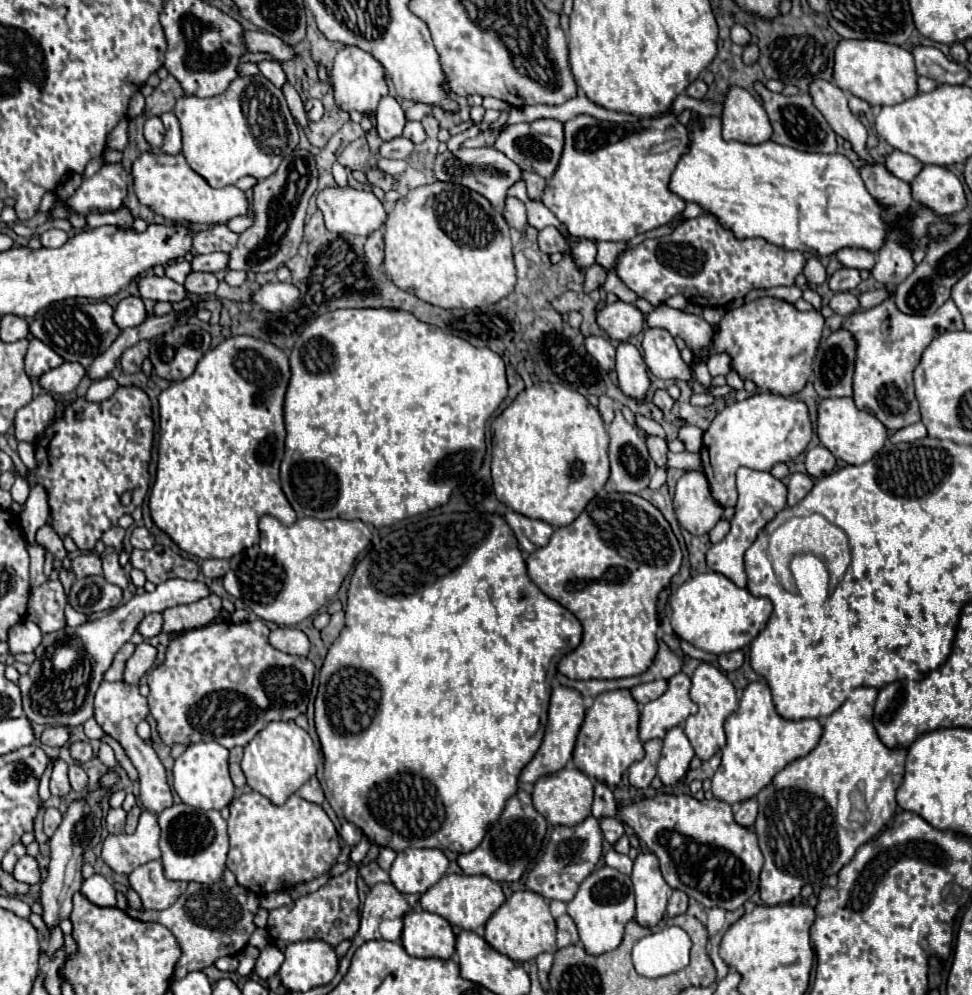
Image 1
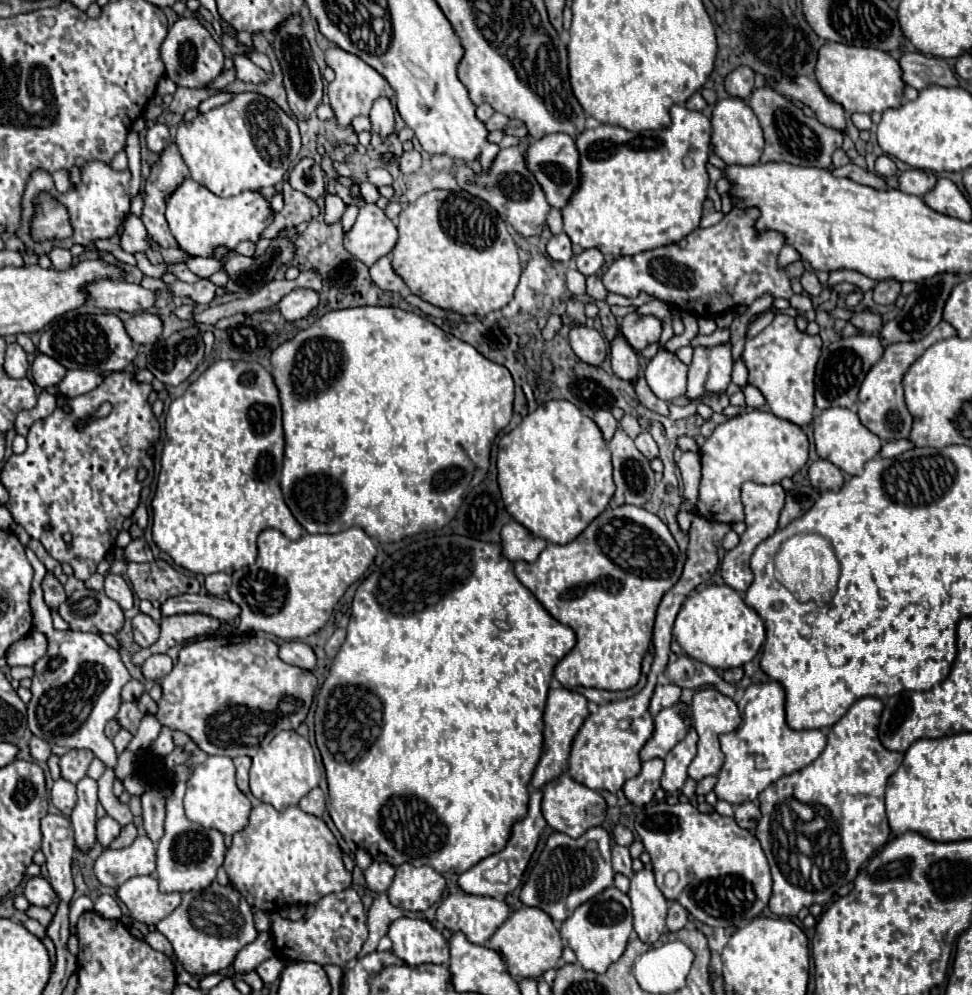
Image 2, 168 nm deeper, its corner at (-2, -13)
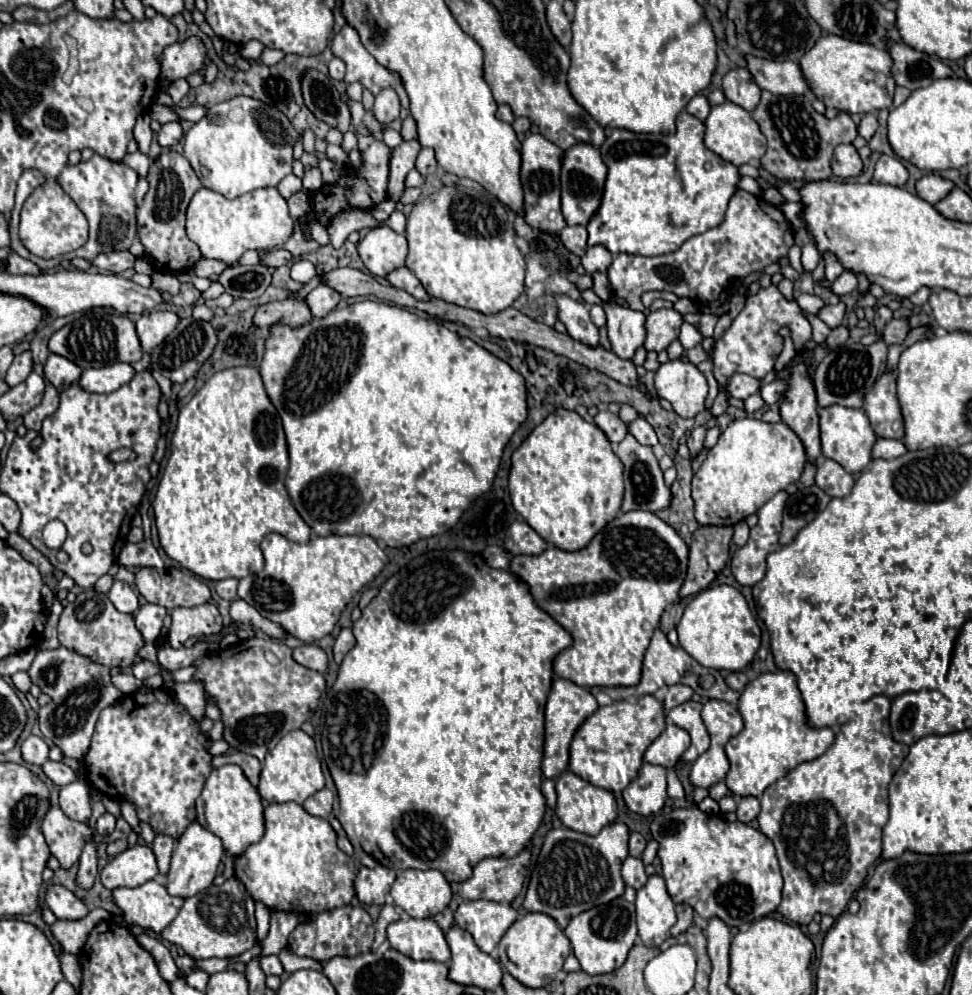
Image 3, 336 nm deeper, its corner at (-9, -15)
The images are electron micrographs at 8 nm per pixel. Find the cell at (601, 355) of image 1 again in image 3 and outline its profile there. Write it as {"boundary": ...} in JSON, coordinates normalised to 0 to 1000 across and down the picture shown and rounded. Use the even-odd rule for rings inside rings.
{"boundary":[[[569,295],[569,299],[573,304],[573,320],[581,326],[583,336],[590,342],[596,342],[606,348],[614,348],[616,346],[616,332],[608,324],[604,308],[600,308],[600,304],[585,299],[583,295]]]}

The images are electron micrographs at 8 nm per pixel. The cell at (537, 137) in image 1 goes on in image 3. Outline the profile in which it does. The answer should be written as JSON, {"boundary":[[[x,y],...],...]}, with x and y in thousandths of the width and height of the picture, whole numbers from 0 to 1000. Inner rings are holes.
{"boundary":[[[594,145],[585,151],[581,151],[579,167],[577,167],[577,205],[579,205],[579,217],[583,225],[606,225],[614,209],[618,207],[618,193],[622,187],[624,169],[618,161],[618,153],[614,153],[608,145]]]}

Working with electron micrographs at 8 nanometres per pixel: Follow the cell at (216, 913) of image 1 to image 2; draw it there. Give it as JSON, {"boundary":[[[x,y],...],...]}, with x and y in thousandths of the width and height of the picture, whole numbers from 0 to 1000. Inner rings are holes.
{"boundary":[[[224,886],[212,894],[189,898],[187,909],[163,927],[160,935],[175,945],[183,969],[198,981],[214,981],[239,971],[243,959],[265,941],[259,911],[241,890],[226,890]]]}

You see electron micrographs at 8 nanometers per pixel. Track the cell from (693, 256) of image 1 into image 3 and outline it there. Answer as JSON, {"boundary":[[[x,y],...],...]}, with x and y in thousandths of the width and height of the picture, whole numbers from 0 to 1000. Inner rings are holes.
{"boundary":[[[758,191],[750,203],[750,211],[742,227],[709,239],[690,255],[672,259],[635,255],[627,267],[627,281],[631,295],[645,302],[651,312],[664,312],[659,306],[659,295],[668,291],[686,291],[694,293],[699,299],[705,297],[717,306],[725,306],[738,302],[754,281],[766,279],[773,273],[785,271],[787,267],[810,257],[814,247],[816,229],[806,213],[787,203],[783,197],[777,199],[766,191]]]}

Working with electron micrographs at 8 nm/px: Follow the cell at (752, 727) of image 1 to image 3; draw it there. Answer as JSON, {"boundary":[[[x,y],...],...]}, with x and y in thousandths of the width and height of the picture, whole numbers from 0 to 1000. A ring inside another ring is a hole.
{"boundary":[[[812,673],[787,675],[773,683],[760,699],[760,718],[766,732],[746,750],[752,766],[746,786],[756,800],[781,802],[789,790],[806,782],[820,768],[843,762],[859,744],[859,736],[855,732],[836,732],[830,728],[820,681]]]}

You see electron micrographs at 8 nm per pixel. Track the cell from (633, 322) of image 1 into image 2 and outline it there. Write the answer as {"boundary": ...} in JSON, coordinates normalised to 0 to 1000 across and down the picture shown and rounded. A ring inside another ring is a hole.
{"boundary":[[[646,316],[640,320],[638,336],[648,344],[652,352],[663,352],[667,346],[675,344],[679,340],[681,328],[675,318],[656,318]]]}

